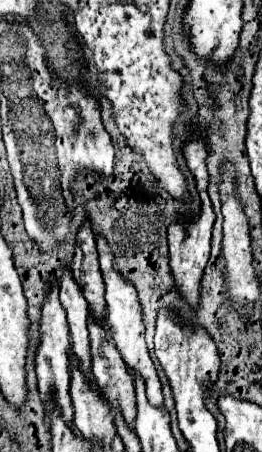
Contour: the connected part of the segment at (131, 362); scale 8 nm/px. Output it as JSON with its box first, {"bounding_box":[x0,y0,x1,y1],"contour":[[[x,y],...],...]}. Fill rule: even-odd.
{"bounding_box":[97,239,163,407],"contour":[[[103,239],[97,241],[97,251],[99,251],[99,263],[101,263],[101,271],[103,271],[103,279],[105,279],[105,301],[107,301],[107,323],[111,327],[113,333],[113,341],[121,353],[121,359],[125,361],[127,369],[131,375],[141,375],[145,381],[145,389],[147,389],[147,397],[149,403],[161,407],[163,405],[163,395],[161,395],[161,383],[159,377],[155,373],[153,361],[149,357],[147,345],[145,345],[145,325],[141,321],[141,305],[137,299],[137,291],[131,283],[127,283],[115,269],[113,269],[113,255],[107,247],[107,243]]]}

